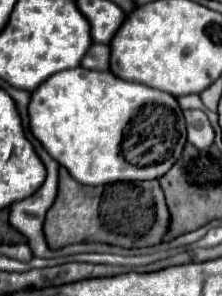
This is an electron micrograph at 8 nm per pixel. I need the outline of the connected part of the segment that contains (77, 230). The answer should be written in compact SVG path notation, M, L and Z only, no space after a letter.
M59 170L59 194L45 218L45 238L49 248L57 250L77 242L105 242L121 248L145 248L161 244L169 230L169 210L157 180L117 182L107 186L81 186L71 174Z

